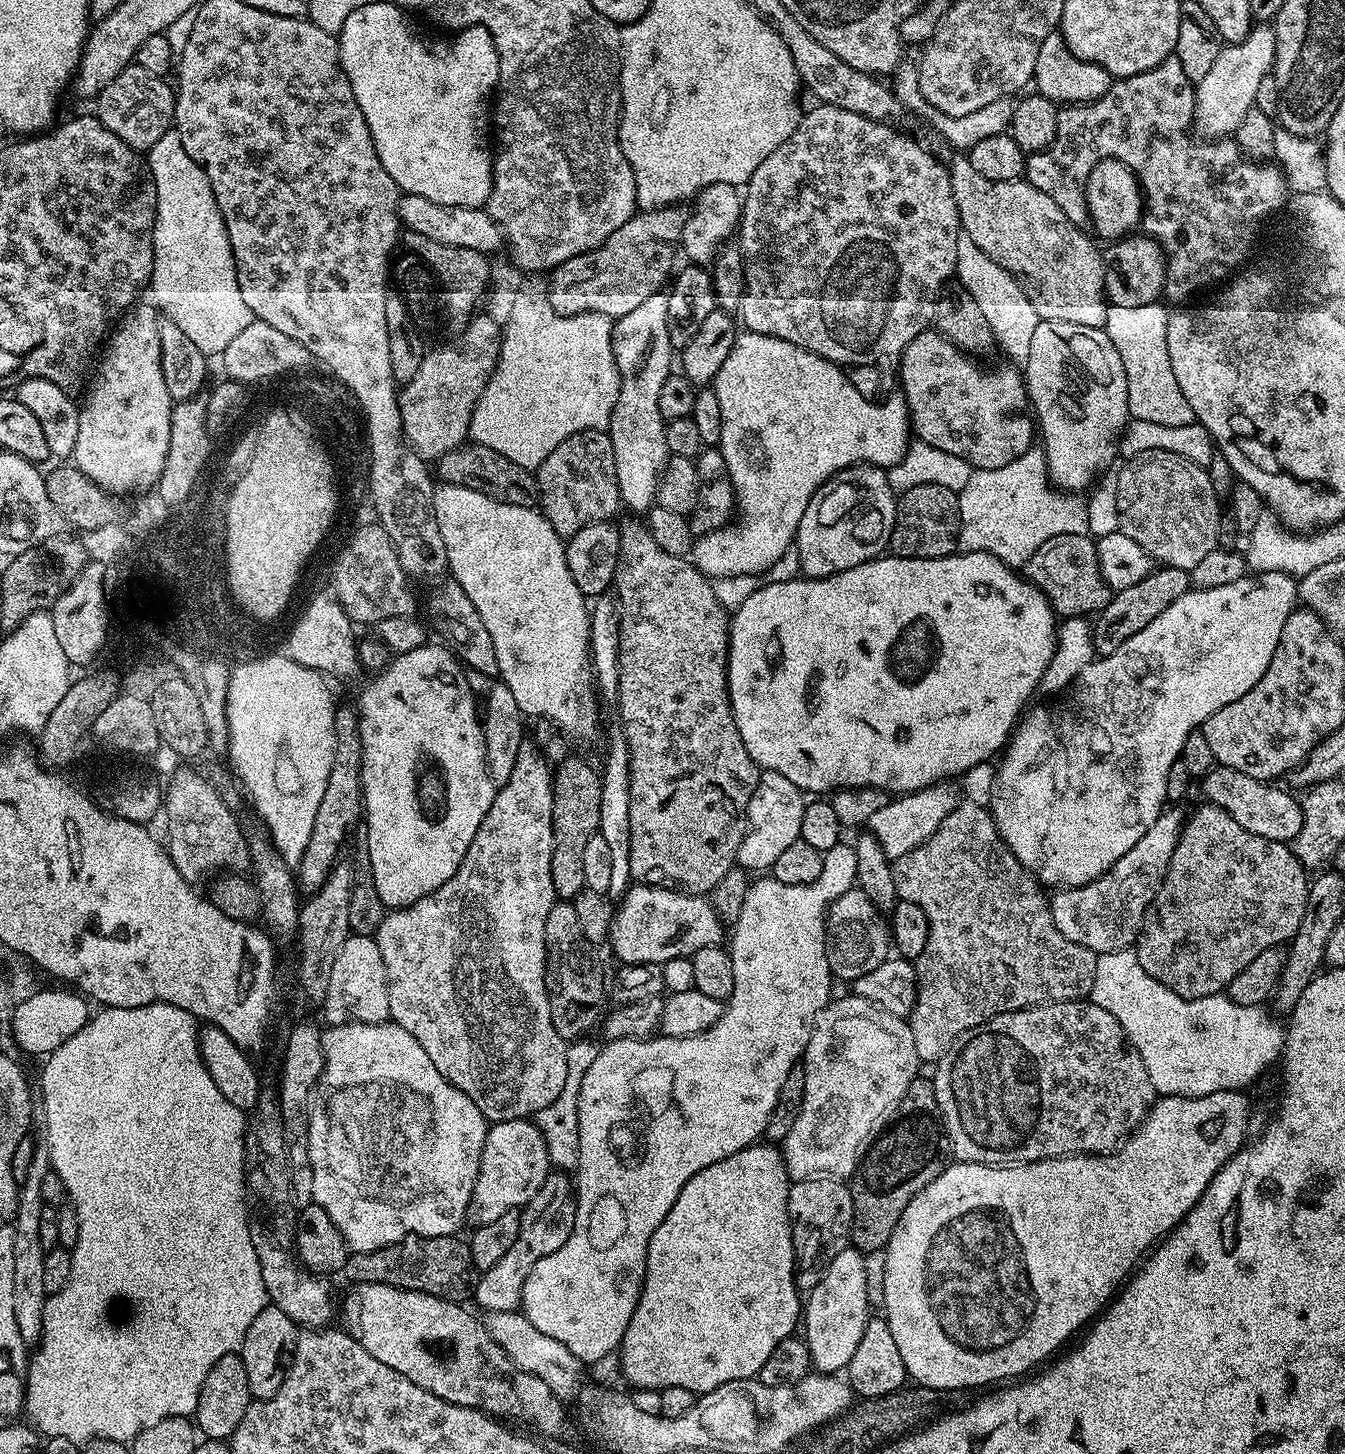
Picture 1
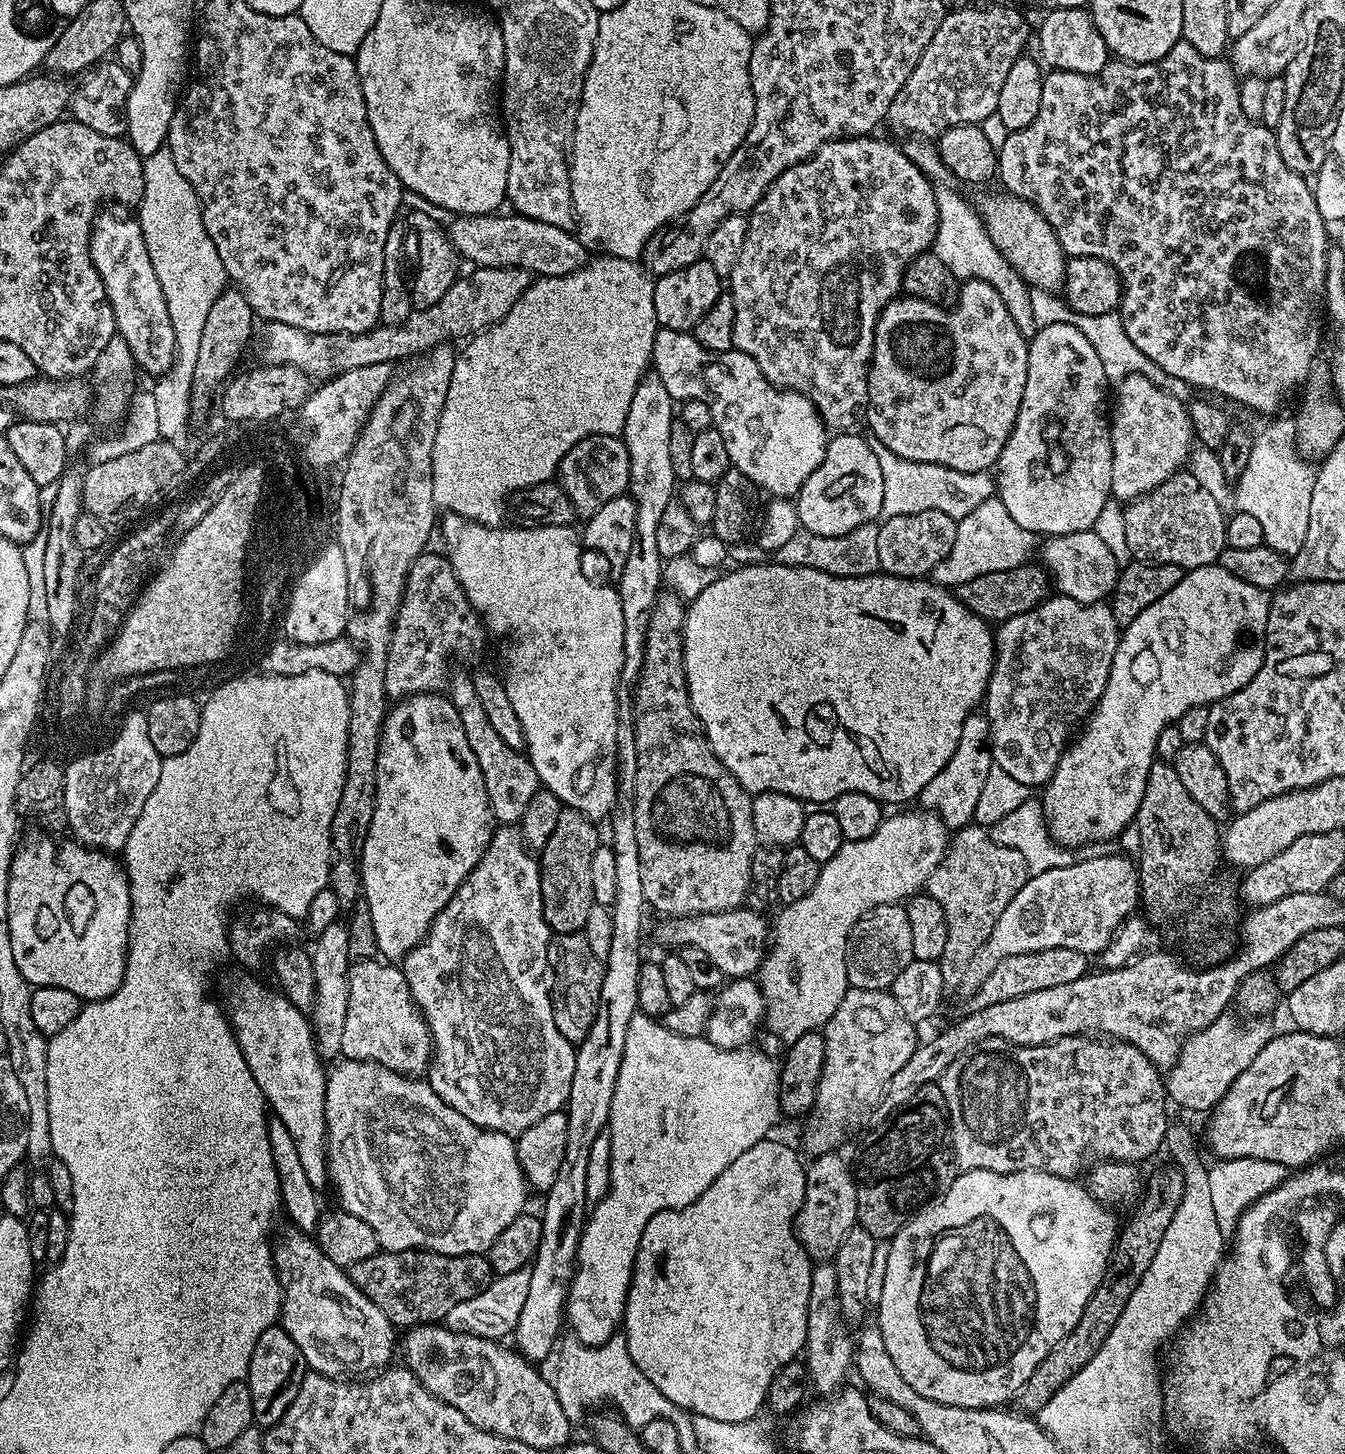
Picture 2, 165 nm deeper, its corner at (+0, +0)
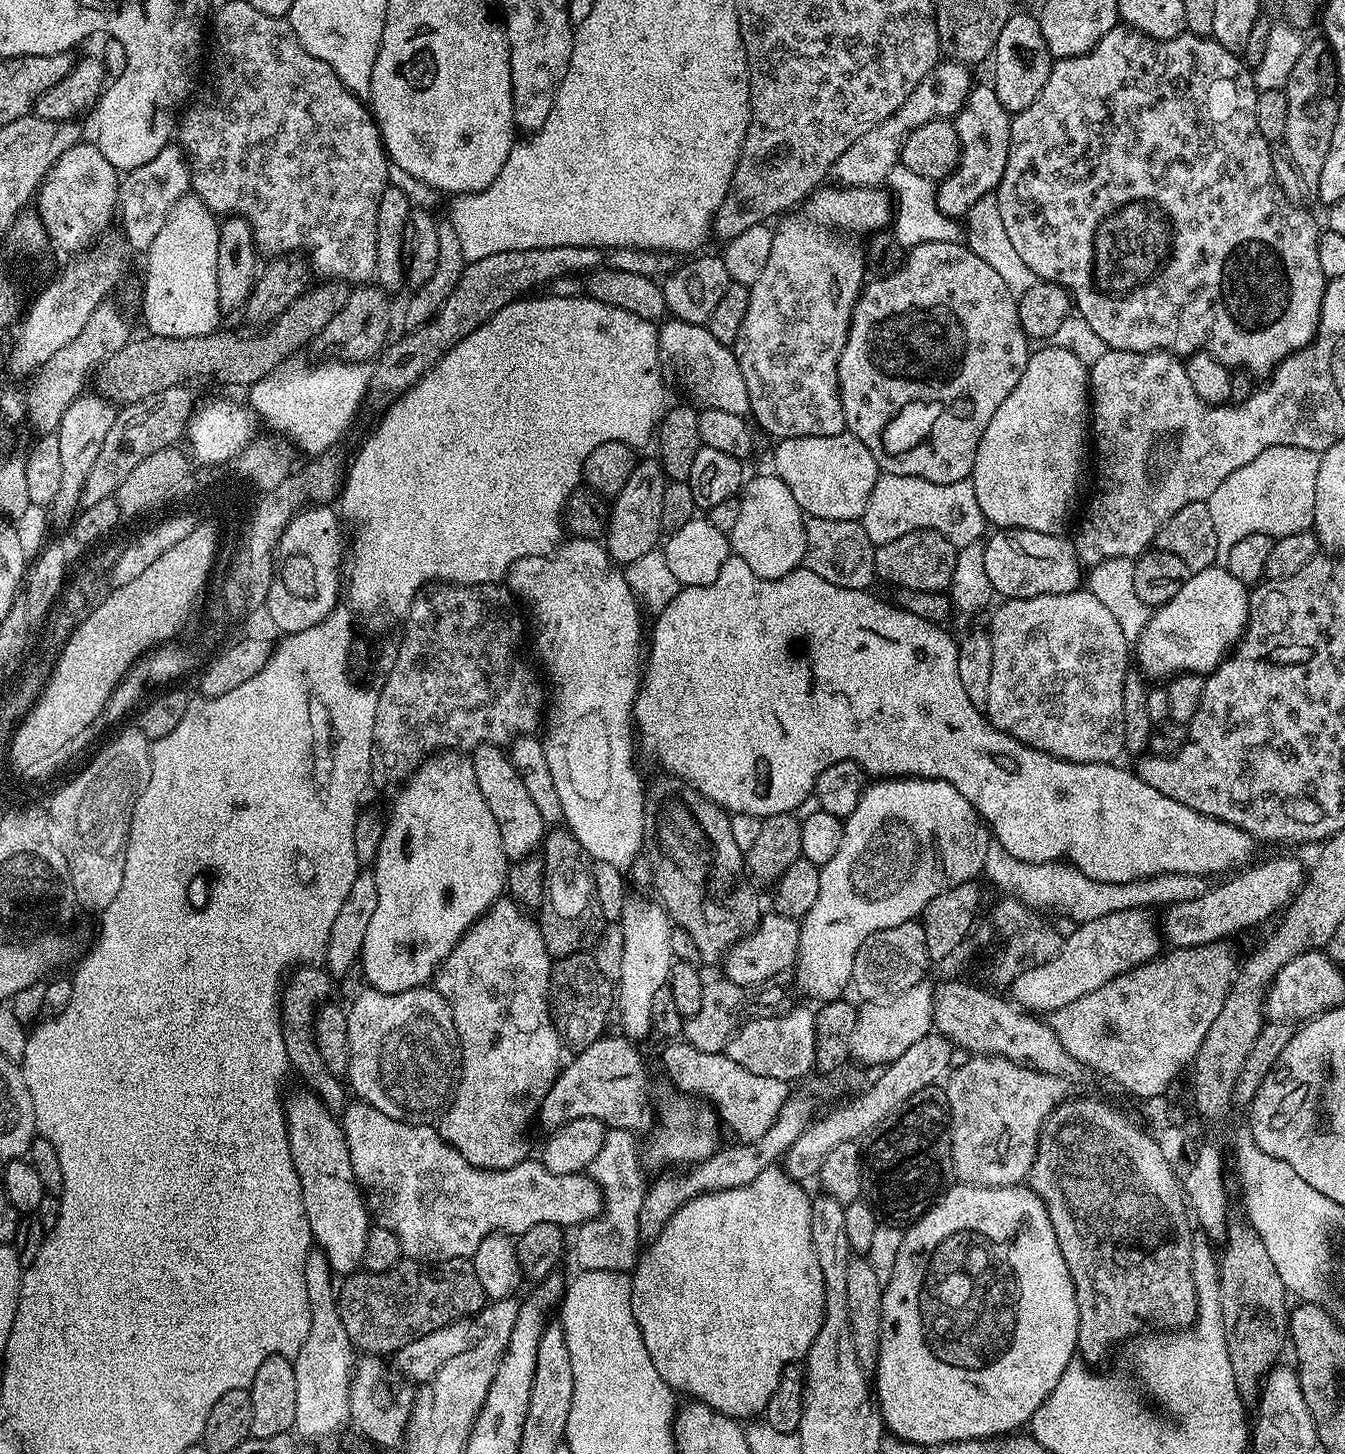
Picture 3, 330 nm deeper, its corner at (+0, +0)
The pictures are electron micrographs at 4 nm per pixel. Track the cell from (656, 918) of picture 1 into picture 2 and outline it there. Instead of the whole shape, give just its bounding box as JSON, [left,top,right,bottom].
[660,906,770,978]

